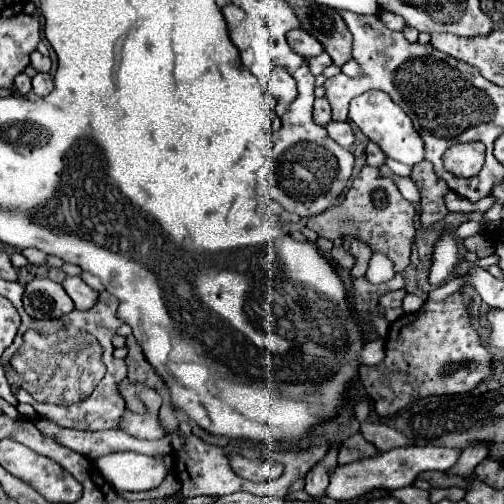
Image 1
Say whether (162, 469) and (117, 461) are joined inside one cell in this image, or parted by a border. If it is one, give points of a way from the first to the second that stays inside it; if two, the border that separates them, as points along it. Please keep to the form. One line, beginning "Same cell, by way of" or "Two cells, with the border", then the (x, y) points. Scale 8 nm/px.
Same cell, by way of (124, 464)

